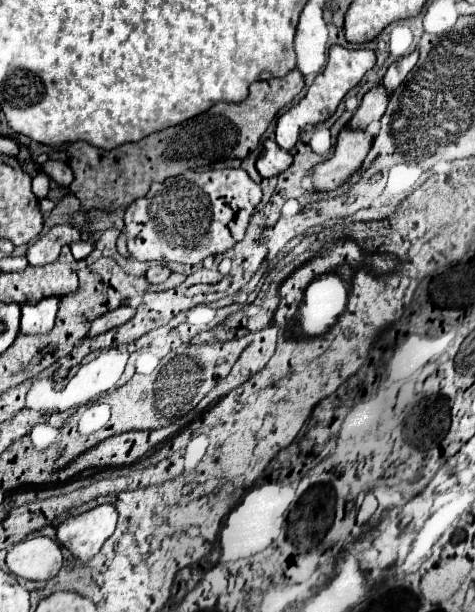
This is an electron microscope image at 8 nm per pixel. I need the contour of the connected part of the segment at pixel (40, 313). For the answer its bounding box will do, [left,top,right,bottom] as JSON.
[21,297,59,335]

